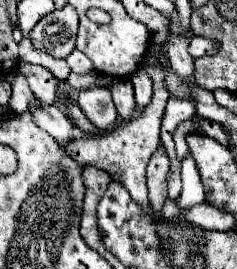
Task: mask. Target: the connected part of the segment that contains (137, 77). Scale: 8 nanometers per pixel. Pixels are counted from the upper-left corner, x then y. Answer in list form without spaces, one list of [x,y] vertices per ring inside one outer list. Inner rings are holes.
[[[139,70],[131,77],[133,81],[133,87],[135,87],[135,101],[137,101],[137,107],[143,109],[151,103],[151,95],[153,95],[153,84],[144,70]]]

